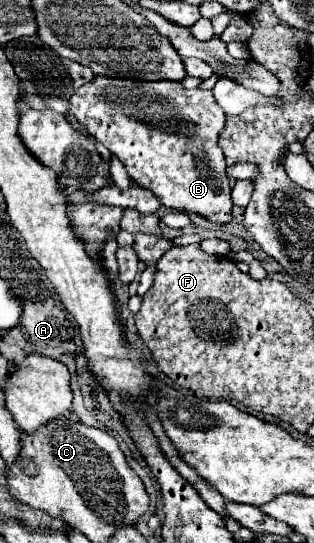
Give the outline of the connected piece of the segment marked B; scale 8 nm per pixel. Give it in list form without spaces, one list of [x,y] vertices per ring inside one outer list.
[[[95,76],[69,98],[69,112],[79,120],[79,124],[87,128],[95,140],[99,140],[123,162],[131,180],[141,188],[157,194],[163,206],[173,210],[199,212],[219,224],[227,224],[231,220],[231,186],[225,170],[227,166],[223,164],[223,152],[217,144],[217,138],[225,128],[225,112],[217,104],[211,90],[187,90],[181,82],[171,80],[145,82]]]

